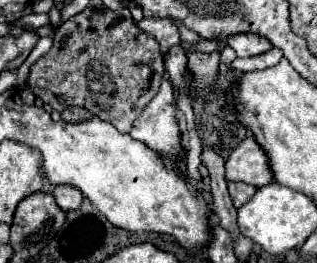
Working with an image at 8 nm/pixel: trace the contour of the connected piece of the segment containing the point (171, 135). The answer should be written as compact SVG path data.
M170 79L162 81L162 87L158 91L158 95L144 107L144 111L140 113L140 117L134 121L134 127L130 129L130 135L138 141L144 141L150 149L154 149L180 177L184 177L184 169L182 163L186 159L186 149L182 145L182 133L180 133L180 123L178 123L178 109L176 109L176 101L174 101L174 87L170 83Z

